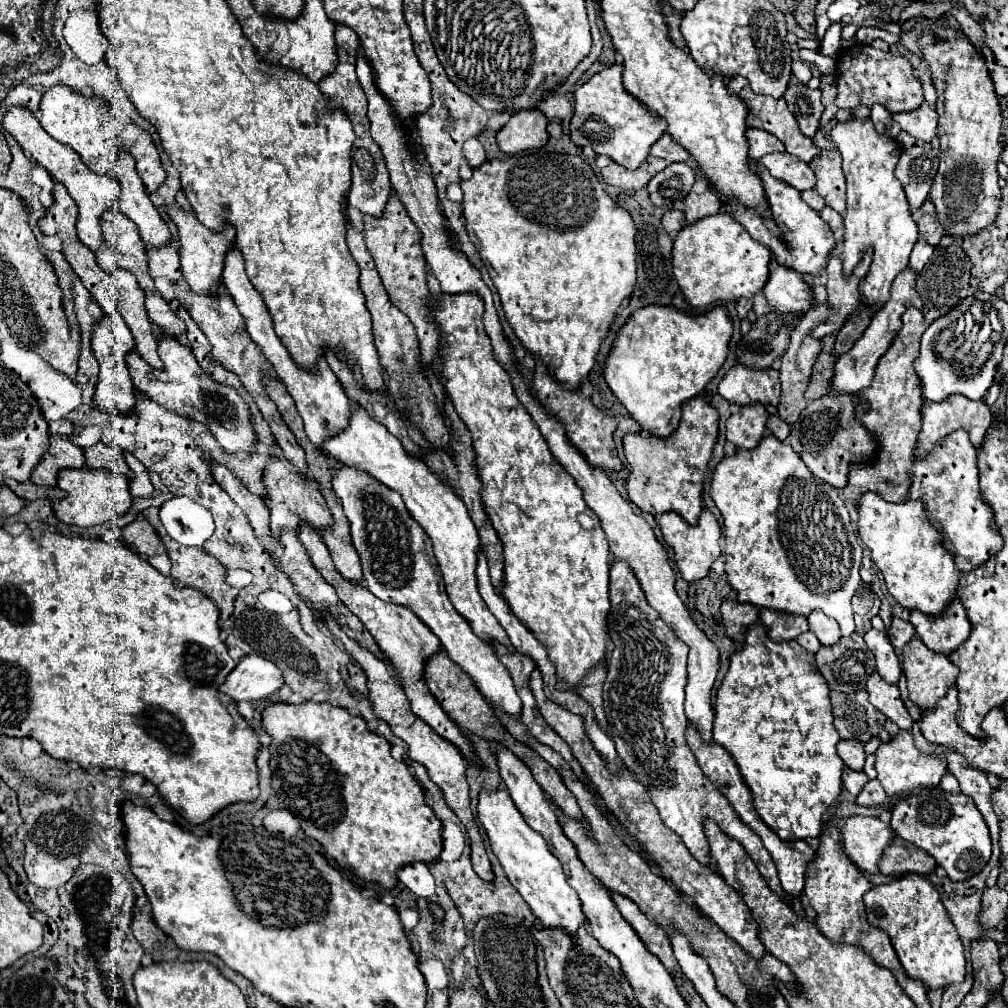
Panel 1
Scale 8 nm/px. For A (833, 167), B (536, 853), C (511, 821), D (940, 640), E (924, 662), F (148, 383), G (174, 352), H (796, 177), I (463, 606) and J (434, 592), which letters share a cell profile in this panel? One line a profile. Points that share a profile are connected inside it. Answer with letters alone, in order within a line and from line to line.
A
B C
D
E
F G
H
I
J

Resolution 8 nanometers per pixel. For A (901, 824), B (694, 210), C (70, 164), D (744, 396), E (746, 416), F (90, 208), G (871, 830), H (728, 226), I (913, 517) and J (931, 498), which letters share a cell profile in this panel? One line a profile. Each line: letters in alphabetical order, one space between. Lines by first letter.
A
B
C F
D
E
G
H
I
J

